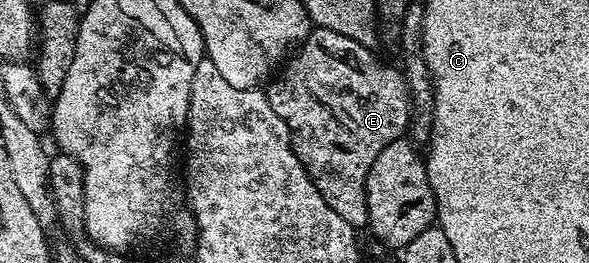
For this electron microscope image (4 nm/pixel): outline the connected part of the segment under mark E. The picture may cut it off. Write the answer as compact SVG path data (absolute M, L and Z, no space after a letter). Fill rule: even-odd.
M313 27L291 59L271 77L266 88L274 114L286 122L288 134L292 137L292 148L322 198L326 198L326 206L357 230L363 229L368 222L366 174L370 172L370 166L374 166L374 158L378 158L390 142L401 139L407 133L412 114L412 100L408 96L403 71L383 64L372 51L369 45L346 38L346 34Z

